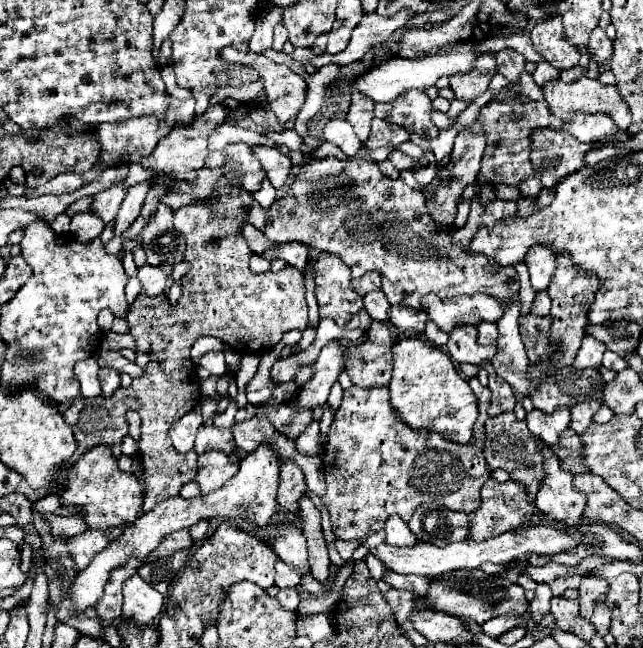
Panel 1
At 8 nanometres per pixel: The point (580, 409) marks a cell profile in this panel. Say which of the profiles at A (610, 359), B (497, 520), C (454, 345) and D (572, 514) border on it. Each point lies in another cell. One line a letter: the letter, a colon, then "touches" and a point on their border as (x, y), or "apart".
A: apart
B: apart
C: apart
D: apart

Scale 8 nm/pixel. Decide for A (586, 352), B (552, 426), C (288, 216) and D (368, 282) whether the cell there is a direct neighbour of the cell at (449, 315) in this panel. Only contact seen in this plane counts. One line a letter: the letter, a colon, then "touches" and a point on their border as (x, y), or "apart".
A: apart
B: apart
C: touches (467, 294)
D: apart

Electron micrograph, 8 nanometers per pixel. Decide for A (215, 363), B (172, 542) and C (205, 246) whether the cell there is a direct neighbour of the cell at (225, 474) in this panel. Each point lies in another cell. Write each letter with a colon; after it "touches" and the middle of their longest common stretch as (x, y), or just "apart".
A: apart
B: apart
C: touches (197, 466)

